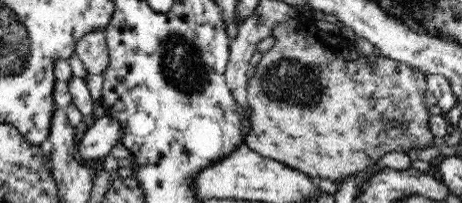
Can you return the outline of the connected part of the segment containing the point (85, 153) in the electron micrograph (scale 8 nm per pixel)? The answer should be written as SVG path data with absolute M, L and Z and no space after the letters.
M107 115L85 124L83 130L84 134L75 151L84 162L105 157L113 146L121 143L123 128L118 120Z

